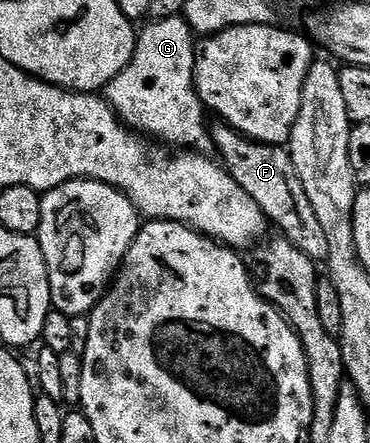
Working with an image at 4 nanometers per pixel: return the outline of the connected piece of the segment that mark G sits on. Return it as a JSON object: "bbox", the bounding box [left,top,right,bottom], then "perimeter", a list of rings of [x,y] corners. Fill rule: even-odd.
{"bbox":[105,16,212,152],"perimeter":[[[183,16],[156,18],[148,21],[147,24],[144,30],[138,31],[135,51],[129,64],[105,87],[107,103],[115,109],[119,121],[148,139],[158,140],[168,147],[175,146],[171,148],[186,148],[191,152],[210,151],[212,144],[209,121],[207,122],[208,115],[205,113],[203,103],[199,100],[199,93],[195,91],[197,35]]]}

